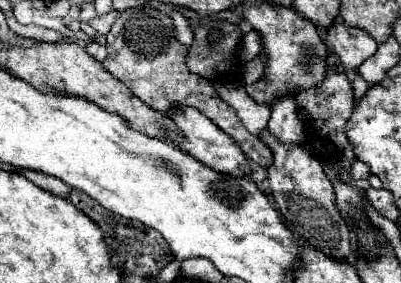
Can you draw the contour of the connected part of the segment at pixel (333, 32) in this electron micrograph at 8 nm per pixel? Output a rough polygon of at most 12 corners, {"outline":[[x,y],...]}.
{"outline":[[330,25],[324,41],[346,69],[358,69],[378,43],[362,29]]}

